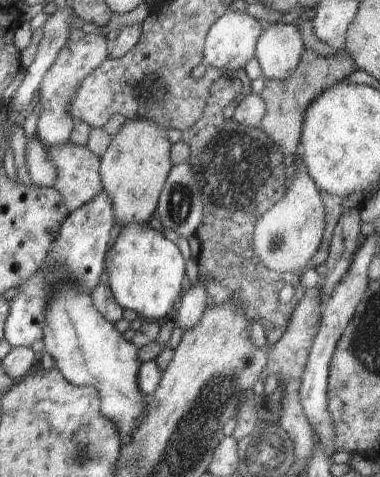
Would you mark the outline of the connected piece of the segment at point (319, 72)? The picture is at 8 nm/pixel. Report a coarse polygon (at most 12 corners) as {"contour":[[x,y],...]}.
{"contour":[[304,47],[284,81],[265,79],[259,129],[300,150],[310,101],[358,69],[346,49]]}

